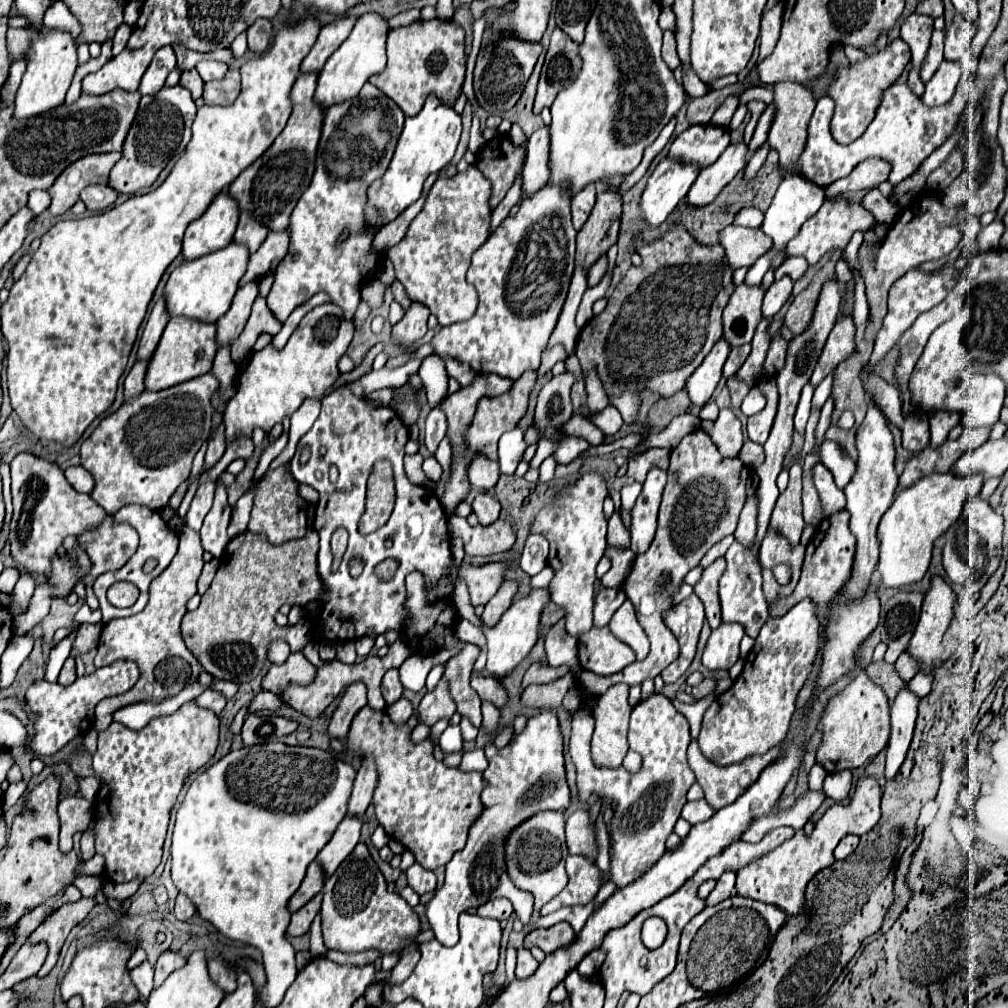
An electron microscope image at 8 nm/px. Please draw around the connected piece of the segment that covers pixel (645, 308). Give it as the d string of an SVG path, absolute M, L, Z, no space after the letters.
M684 227L668 231L654 243L638 243L638 253L644 259L642 265L628 269L606 309L586 323L576 345L576 357L584 373L594 369L600 375L608 397L622 391L652 391L658 397L670 397L684 387L686 379L722 337L722 309L734 291L732 269L720 245L704 247Z

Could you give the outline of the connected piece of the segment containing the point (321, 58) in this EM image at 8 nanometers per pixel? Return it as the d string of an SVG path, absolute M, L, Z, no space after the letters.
M344 15L336 21L332 21L330 25L324 25L318 33L318 39L314 43L314 47L310 49L310 53L306 55L306 59L300 65L302 73L318 73L320 67L324 67L326 59L342 45L342 41L350 35L352 27L354 27L356 19Z

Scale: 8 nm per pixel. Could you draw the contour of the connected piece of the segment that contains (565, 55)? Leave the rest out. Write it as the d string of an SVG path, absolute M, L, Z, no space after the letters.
M560 27L554 29L552 41L546 53L546 63L542 67L538 93L534 101L534 113L540 113L544 107L550 107L556 95L572 83L576 77L576 71L580 71L580 45L572 43Z

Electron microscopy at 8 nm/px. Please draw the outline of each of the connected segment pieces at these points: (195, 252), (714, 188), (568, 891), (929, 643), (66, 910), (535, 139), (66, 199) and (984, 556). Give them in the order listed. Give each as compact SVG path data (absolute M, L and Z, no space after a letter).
M220 193L206 213L196 219L184 235L182 257L184 261L200 259L216 249L222 249L232 243L232 235L238 225L238 205L226 193Z
M732 143L712 165L704 167L686 195L688 207L702 207L712 203L712 199L716 199L722 187L728 185L734 175L744 169L746 153L746 143Z
M568 855L566 859L566 871L568 871L568 885L562 889L560 895L556 895L548 905L542 907L540 915L548 915L558 911L560 907L572 907L572 905L586 905L590 899L598 893L602 887L602 871L598 869L596 861L590 861L584 855Z
M934 575L932 581L930 581L930 589L924 597L924 605L922 605L922 613L920 613L920 621L918 621L918 627L910 639L910 645L906 651L912 653L912 657L920 659L920 669L928 669L928 667L936 667L940 665L944 659L950 657L950 653L956 649L956 643L944 643L944 633L952 621L952 605L956 601L956 595L952 591L952 587L940 577L940 575Z
M80 899L76 903L64 903L60 909L56 909L52 915L48 915L46 923L42 923L34 933L32 933L32 943L38 941L46 941L50 951L46 957L46 963L42 965L42 969L36 974L38 977L43 977L49 973L56 965L56 959L60 955L60 949L66 941L66 935L70 933L70 929L80 923L90 909L96 905L96 899Z
M548 127L538 129L528 139L526 161L520 169L524 199L528 199L528 195L540 191L540 187L544 187L548 177L550 177L550 171L548 171L548 143L550 143Z
M104 153L104 155L84 155L76 163L70 163L62 175L58 175L56 183L48 189L52 203L48 211L52 215L66 213L78 199L80 191L92 183L108 183L110 169L120 159L120 153Z
M980 497L968 499L964 507L964 515L950 527L950 531L946 531L942 563L944 563L948 579L954 583L966 583L970 579L982 577L984 573L990 577L996 571L1002 557L1002 529L1004 529L1004 519L1000 513L996 513L990 507L988 501Z

